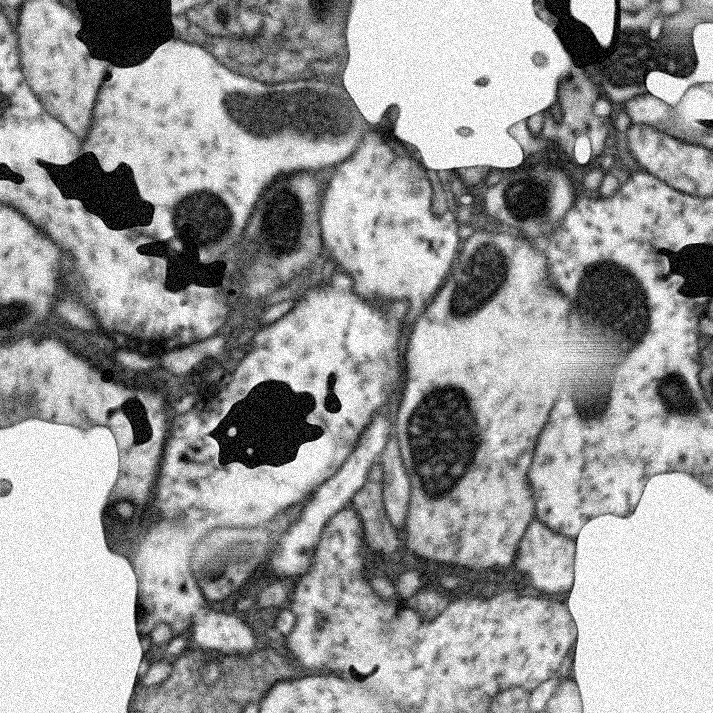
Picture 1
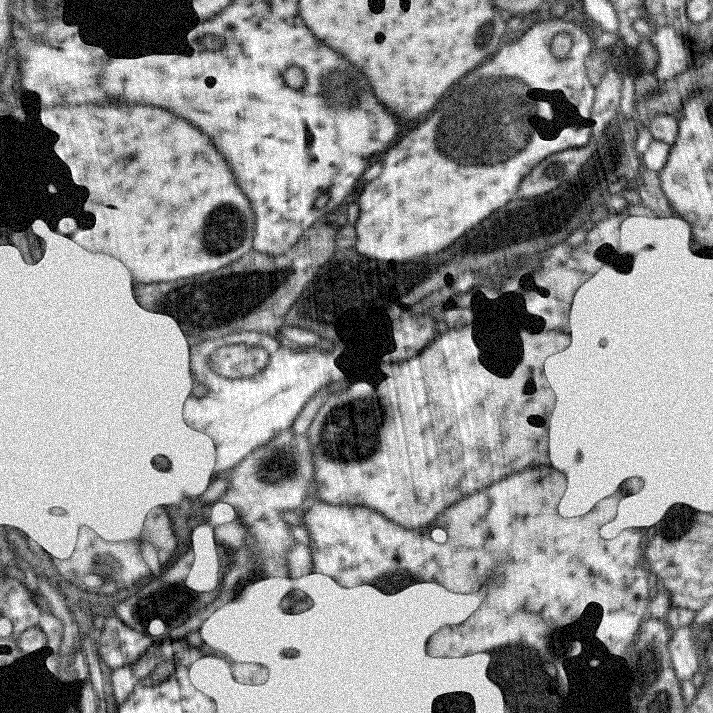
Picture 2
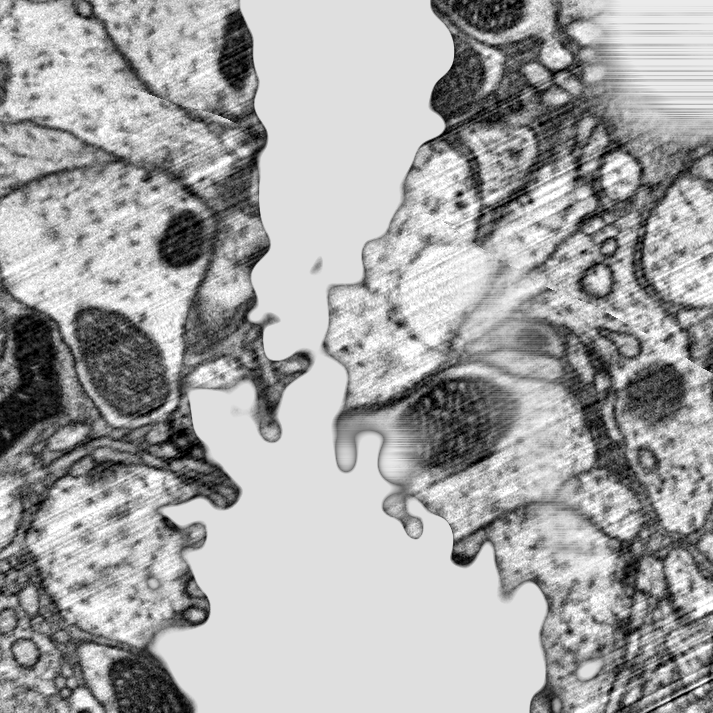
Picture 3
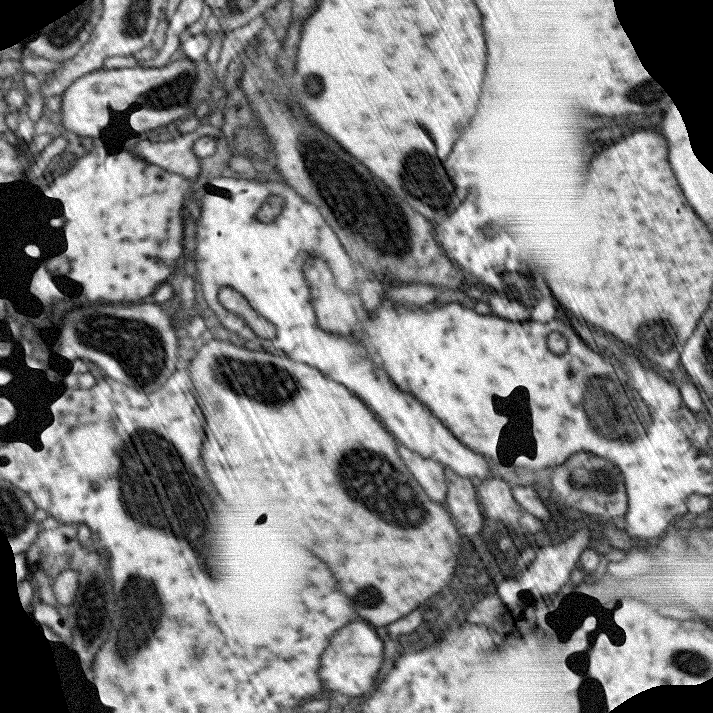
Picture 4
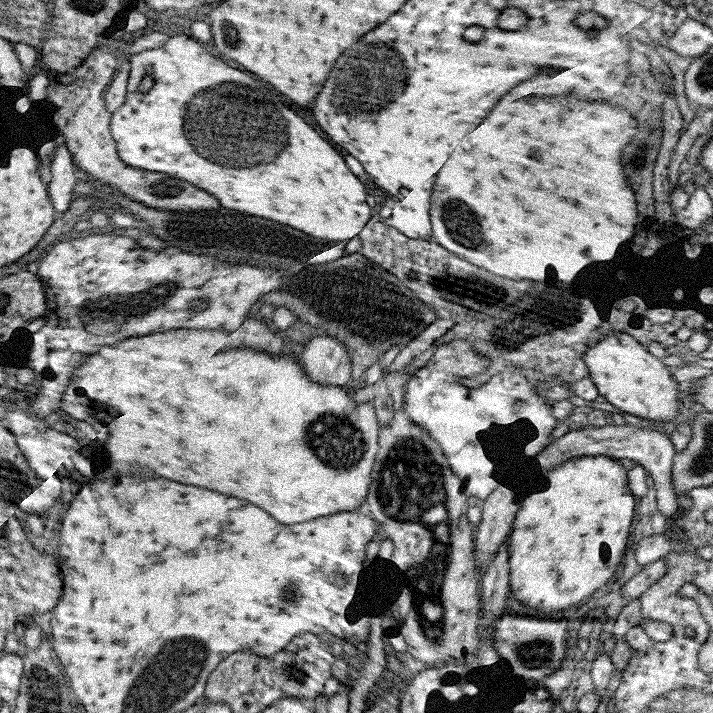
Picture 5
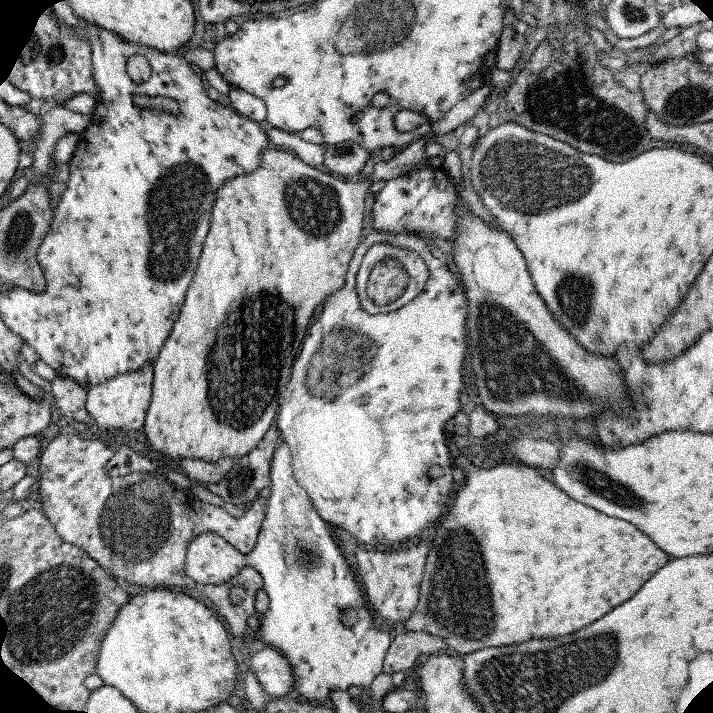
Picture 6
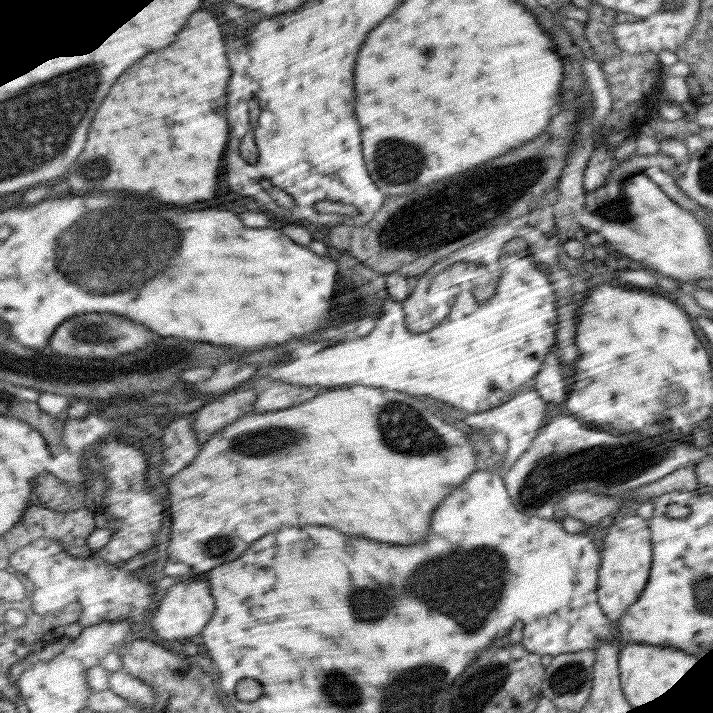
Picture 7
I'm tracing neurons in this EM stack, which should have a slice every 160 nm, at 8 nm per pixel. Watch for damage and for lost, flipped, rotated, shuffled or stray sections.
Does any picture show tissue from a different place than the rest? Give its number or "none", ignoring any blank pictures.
none

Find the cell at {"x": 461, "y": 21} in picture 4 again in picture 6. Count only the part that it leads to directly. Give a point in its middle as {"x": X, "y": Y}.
{"x": 604, "y": 244}

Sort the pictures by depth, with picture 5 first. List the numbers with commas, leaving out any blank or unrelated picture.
5, 2, 7, 4, 1, 3, 6

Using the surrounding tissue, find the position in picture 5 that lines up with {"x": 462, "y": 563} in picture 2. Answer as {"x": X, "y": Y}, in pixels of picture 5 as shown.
{"x": 237, "y": 556}

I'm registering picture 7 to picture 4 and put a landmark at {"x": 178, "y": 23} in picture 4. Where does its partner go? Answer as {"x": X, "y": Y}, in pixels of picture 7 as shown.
{"x": 698, "y": 134}

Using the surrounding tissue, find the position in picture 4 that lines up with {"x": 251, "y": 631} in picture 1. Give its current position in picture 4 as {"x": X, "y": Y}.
{"x": 617, "y": 547}

